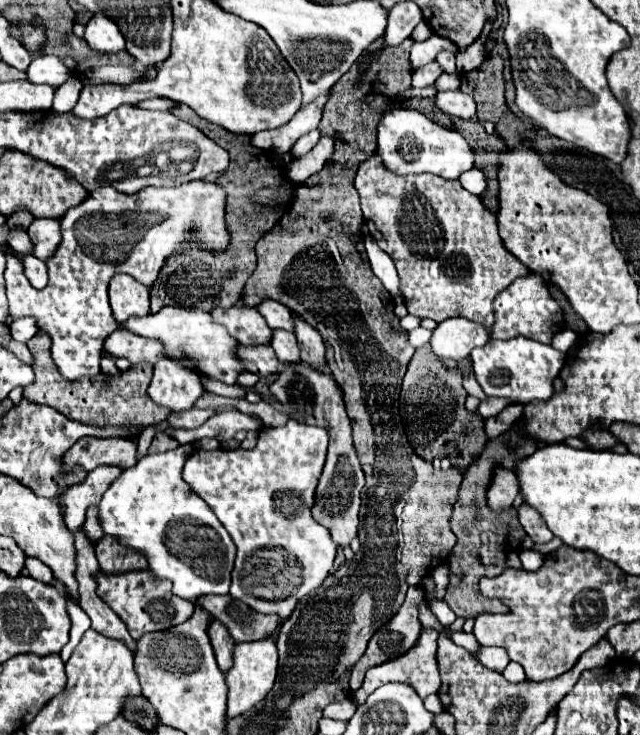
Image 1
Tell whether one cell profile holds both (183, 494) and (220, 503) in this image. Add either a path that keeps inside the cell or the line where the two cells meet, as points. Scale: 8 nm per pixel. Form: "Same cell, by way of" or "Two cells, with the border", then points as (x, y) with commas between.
Two cells, with the border (184, 467), (182, 468), (183, 479), (189, 483), (191, 489), (201, 499), (205, 500), (205, 503), (209, 505), (217, 519), (221, 521), (227, 530)

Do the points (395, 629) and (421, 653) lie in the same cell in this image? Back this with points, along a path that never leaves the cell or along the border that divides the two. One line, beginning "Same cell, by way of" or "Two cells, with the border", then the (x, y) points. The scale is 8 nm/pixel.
Two cells, with the border (350, 691), (356, 691), (361, 687), (365, 674), (370, 668), (397, 659), (398, 656), (404, 655), (415, 647), (424, 628)

